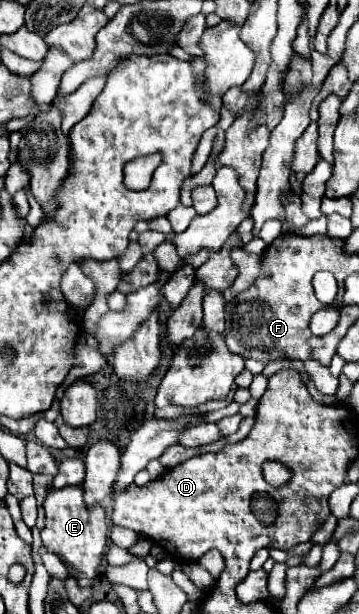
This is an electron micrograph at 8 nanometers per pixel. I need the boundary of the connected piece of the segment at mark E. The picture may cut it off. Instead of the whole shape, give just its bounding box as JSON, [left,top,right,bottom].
[42,487,109,587]

